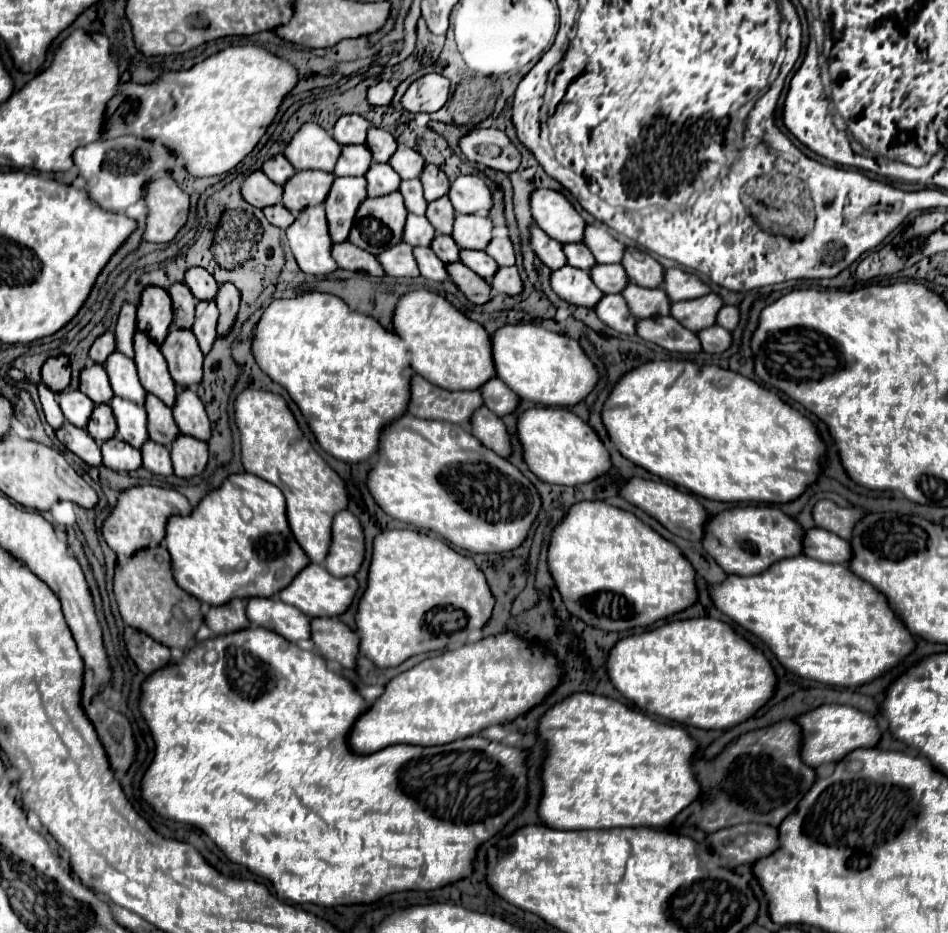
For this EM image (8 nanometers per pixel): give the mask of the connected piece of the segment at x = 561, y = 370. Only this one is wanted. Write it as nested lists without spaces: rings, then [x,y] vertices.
[[[506,324],[506,326],[490,332],[490,346],[492,346],[496,378],[500,378],[510,390],[516,392],[516,396],[520,396],[524,400],[532,400],[542,406],[574,406],[580,400],[584,400],[598,382],[598,372],[596,372],[594,364],[590,362],[590,358],[582,352],[580,344],[564,334],[548,332],[542,326]]]

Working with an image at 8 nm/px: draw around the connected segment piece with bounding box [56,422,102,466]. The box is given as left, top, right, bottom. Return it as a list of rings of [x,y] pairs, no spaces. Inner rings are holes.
[[[64,424],[56,430],[58,440],[70,450],[74,452],[78,458],[82,458],[88,466],[98,466],[102,462],[102,454],[100,454],[100,446],[94,442],[94,438],[88,436],[88,432],[84,428],[72,426],[72,424]]]

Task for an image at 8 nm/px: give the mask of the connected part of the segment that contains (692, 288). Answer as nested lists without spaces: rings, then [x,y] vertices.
[[[668,268],[664,270],[662,290],[670,298],[670,302],[678,302],[678,300],[692,300],[704,296],[710,292],[710,286],[700,282],[694,274],[686,274],[678,268]]]

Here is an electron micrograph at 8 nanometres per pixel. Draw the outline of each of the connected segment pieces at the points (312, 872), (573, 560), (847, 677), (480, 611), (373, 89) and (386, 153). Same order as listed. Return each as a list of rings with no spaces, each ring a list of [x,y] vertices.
[[[248,626],[230,634],[200,640],[200,644],[188,648],[180,660],[172,660],[166,666],[154,670],[142,682],[138,706],[154,740],[154,758],[140,782],[142,800],[150,804],[152,810],[164,820],[186,822],[200,828],[226,854],[230,862],[246,866],[252,874],[266,878],[276,890],[278,898],[288,904],[368,904],[390,892],[434,890],[454,880],[466,878],[472,870],[472,860],[478,844],[492,838],[524,806],[528,794],[528,770],[524,766],[524,752],[514,746],[502,746],[500,742],[492,742],[480,736],[468,736],[450,744],[430,748],[394,744],[388,750],[380,750],[368,756],[352,754],[346,746],[346,734],[350,732],[350,724],[354,724],[358,714],[362,714],[368,704],[356,694],[350,682],[326,668],[322,656],[298,648],[294,642],[266,628]]]
[[[582,500],[566,510],[550,536],[548,570],[566,610],[584,624],[608,632],[650,626],[660,618],[688,608],[698,596],[694,586],[694,568],[682,556],[682,552],[652,528],[642,524],[634,514],[604,502]]]
[[[794,556],[774,562],[760,574],[728,574],[720,584],[708,584],[708,596],[716,610],[738,626],[760,638],[776,660],[790,672],[832,686],[860,686],[896,666],[910,650],[914,640],[910,632],[892,614],[882,594],[870,584],[860,582],[844,564],[828,564],[808,556]]]
[[[386,530],[374,538],[372,560],[368,568],[368,584],[358,600],[356,634],[360,638],[360,654],[378,668],[400,666],[414,654],[454,650],[468,642],[472,630],[482,628],[494,608],[494,598],[486,586],[484,574],[472,558],[460,556],[438,538],[418,534],[414,530]]]
[[[386,80],[374,84],[368,88],[368,102],[374,104],[374,106],[384,106],[384,104],[390,104],[394,96],[394,86]]]
[[[370,126],[368,138],[366,138],[366,148],[372,152],[374,162],[388,162],[390,154],[394,154],[398,144],[390,132],[376,128],[376,126]]]

